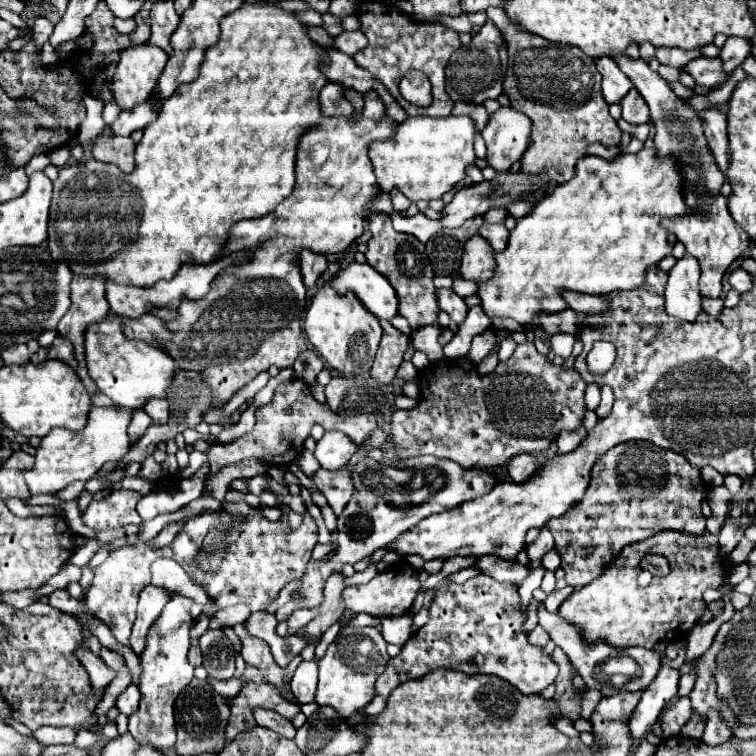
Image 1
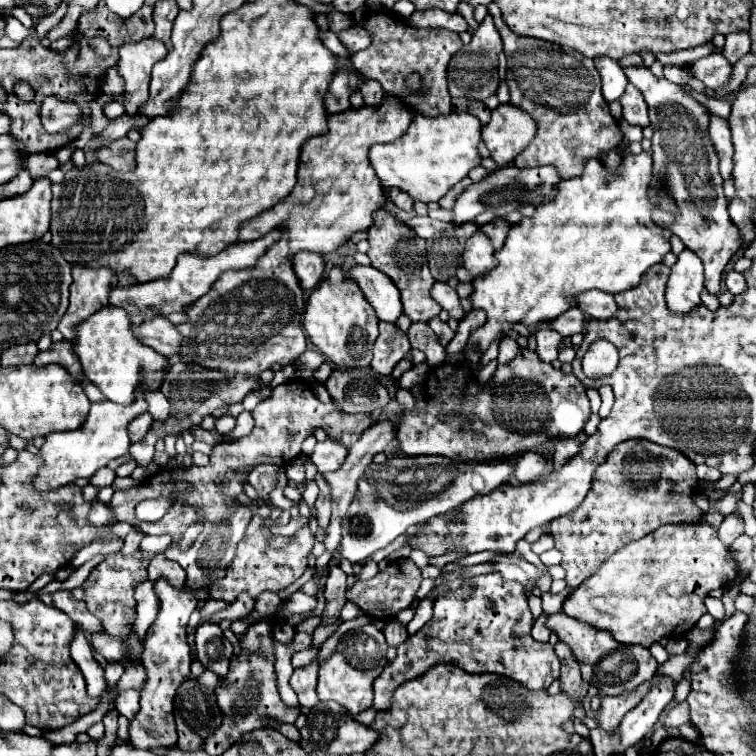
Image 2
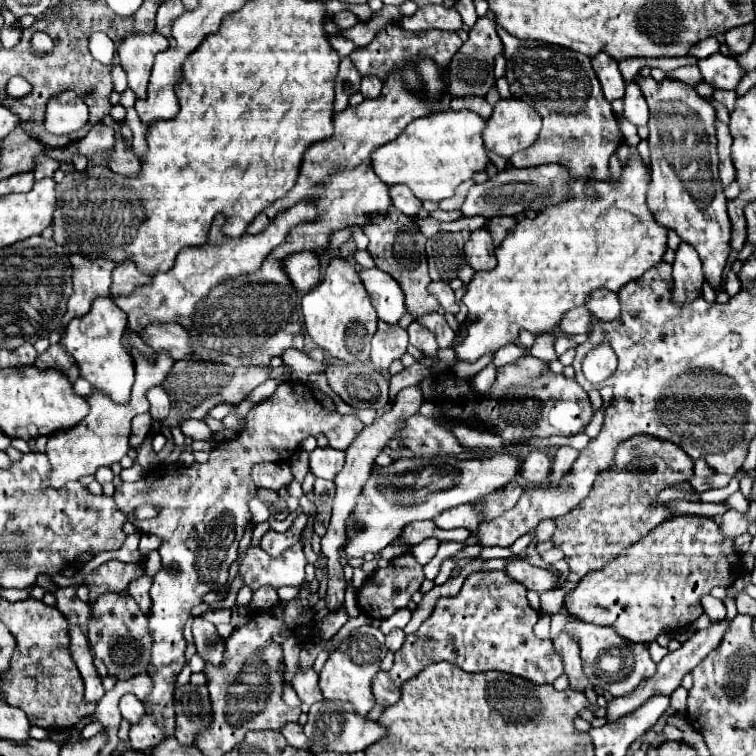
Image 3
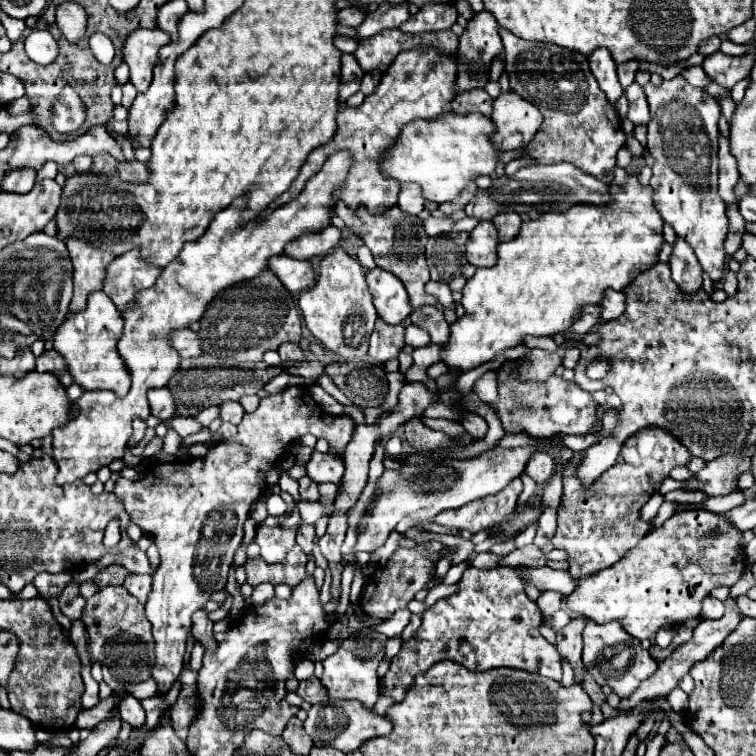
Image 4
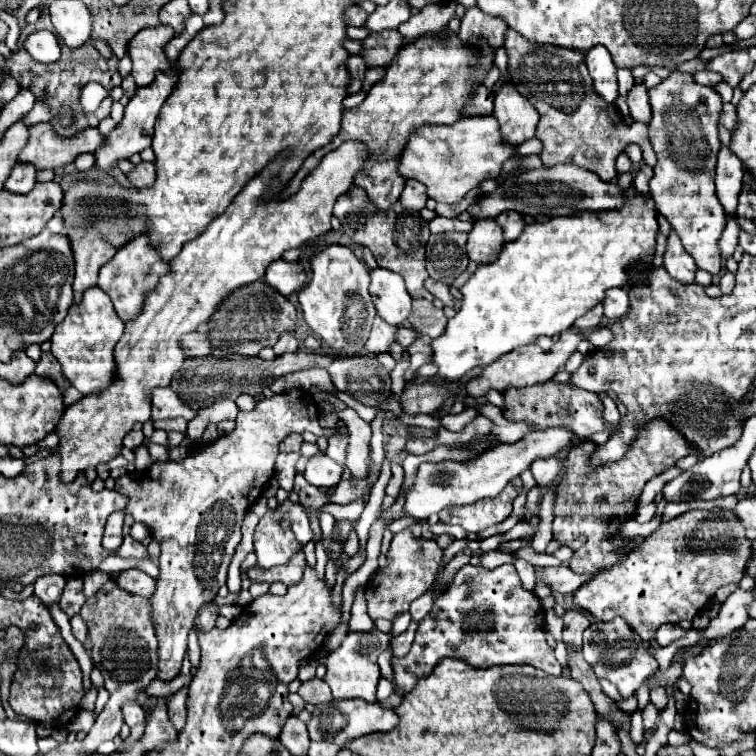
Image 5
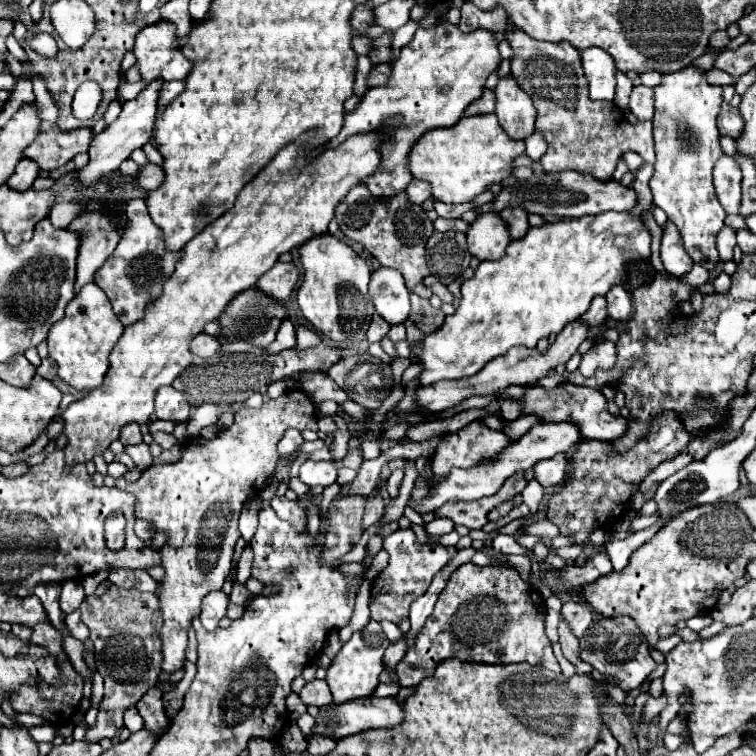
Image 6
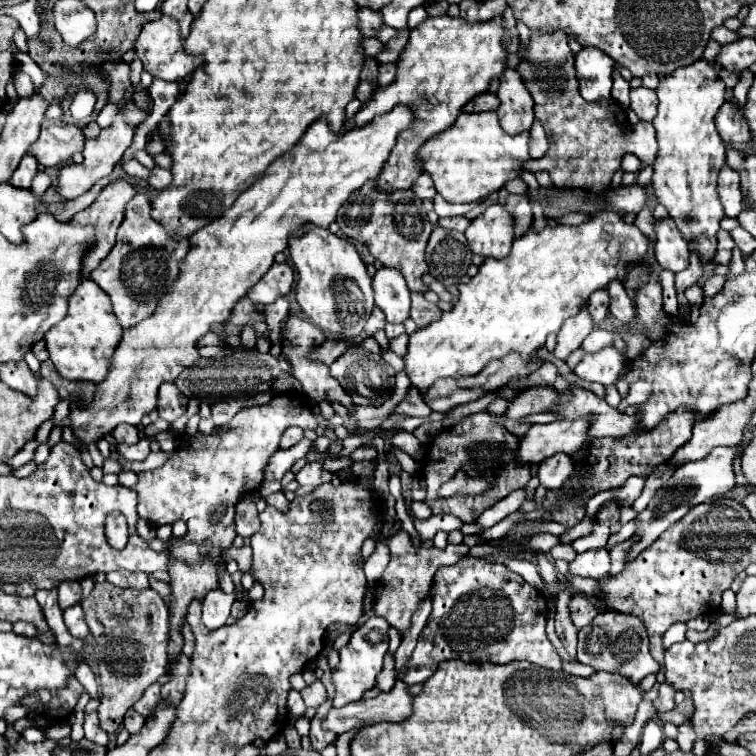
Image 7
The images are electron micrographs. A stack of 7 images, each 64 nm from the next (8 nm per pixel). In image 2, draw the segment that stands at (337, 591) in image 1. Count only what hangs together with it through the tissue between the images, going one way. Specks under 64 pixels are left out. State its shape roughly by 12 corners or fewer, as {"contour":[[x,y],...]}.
{"contour":[[332,558],[322,624],[338,620],[346,602],[346,574]]}

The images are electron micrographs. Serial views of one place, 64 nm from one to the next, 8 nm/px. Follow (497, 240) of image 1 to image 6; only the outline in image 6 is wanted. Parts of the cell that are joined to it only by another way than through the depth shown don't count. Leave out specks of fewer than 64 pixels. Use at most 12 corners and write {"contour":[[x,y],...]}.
{"contour":[[504,208],[502,218],[510,236],[518,240],[528,232],[528,212],[524,208]]}

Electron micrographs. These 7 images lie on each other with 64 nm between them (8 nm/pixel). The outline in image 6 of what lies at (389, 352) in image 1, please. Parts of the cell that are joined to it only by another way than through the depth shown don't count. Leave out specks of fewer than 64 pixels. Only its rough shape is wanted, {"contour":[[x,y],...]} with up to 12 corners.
{"contour":[[380,314],[372,316],[366,332],[368,342],[378,342],[390,326]]}

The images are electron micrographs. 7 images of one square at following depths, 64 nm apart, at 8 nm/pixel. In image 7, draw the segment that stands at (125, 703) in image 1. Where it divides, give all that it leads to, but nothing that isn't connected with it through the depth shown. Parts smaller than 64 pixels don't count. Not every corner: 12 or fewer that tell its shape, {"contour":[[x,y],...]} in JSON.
{"contour":[[130,708],[124,716],[124,728],[130,734],[136,734],[138,724],[138,712]]}

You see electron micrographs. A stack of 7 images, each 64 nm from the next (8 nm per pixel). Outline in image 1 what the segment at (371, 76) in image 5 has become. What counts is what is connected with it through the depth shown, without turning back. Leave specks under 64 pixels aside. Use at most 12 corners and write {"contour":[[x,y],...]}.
{"contour":[[376,90],[364,94],[364,114],[372,120],[384,116],[384,102]]}

